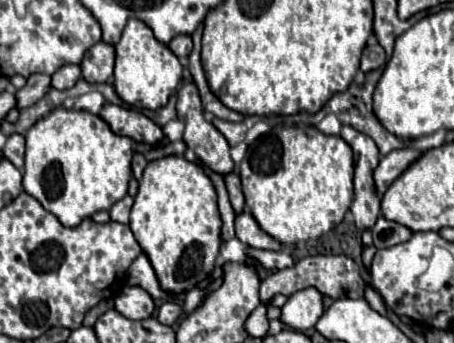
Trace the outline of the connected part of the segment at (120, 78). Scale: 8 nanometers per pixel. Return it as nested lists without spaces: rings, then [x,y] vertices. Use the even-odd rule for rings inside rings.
[[[129,19],[121,41],[115,45],[117,51],[117,61],[115,61],[115,81],[113,87],[117,95],[133,107],[143,107],[143,109],[159,109],[167,105],[171,93],[177,89],[181,77],[183,77],[183,65],[179,63],[177,55],[161,43],[151,27],[147,27],[139,19]]]

